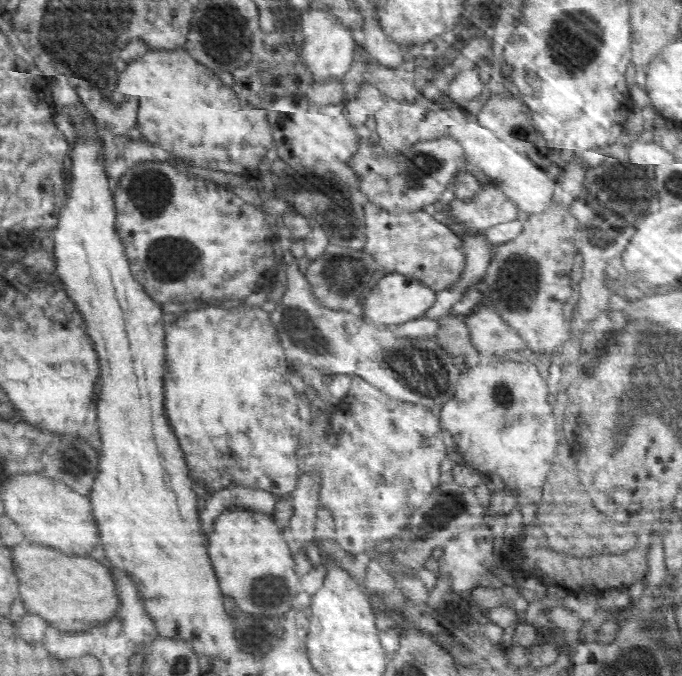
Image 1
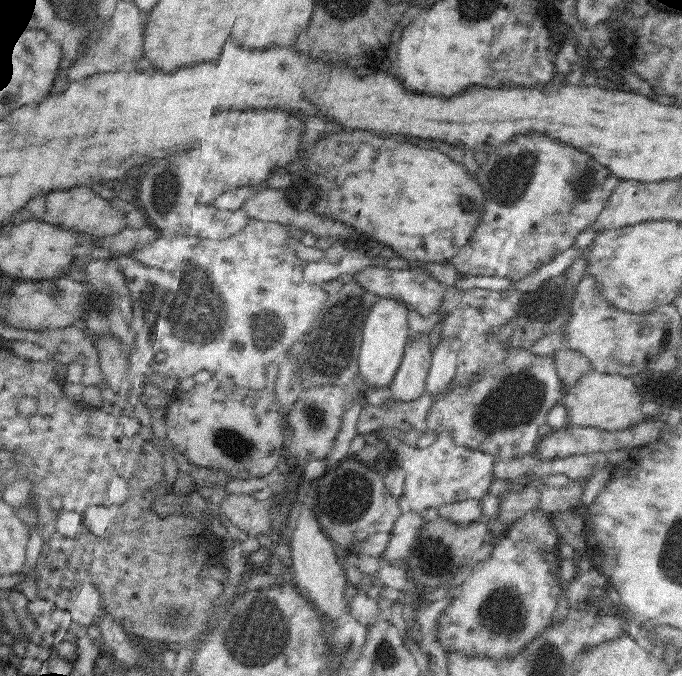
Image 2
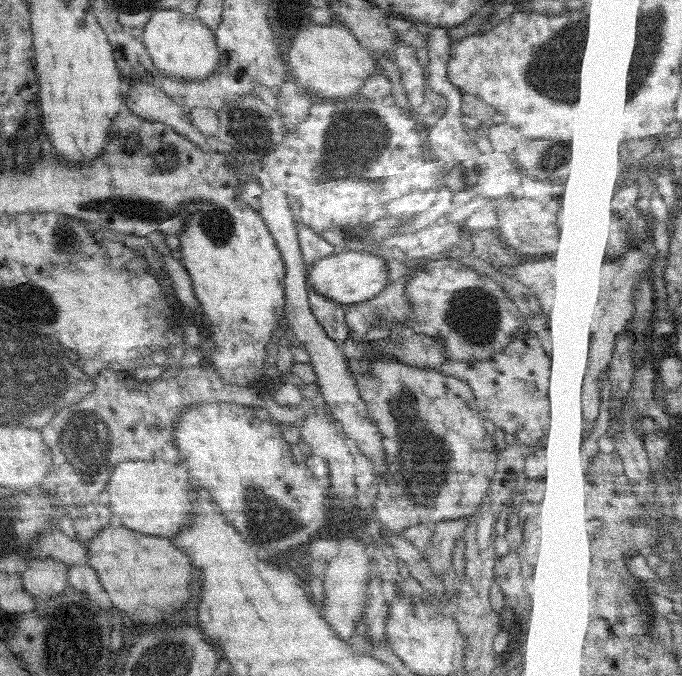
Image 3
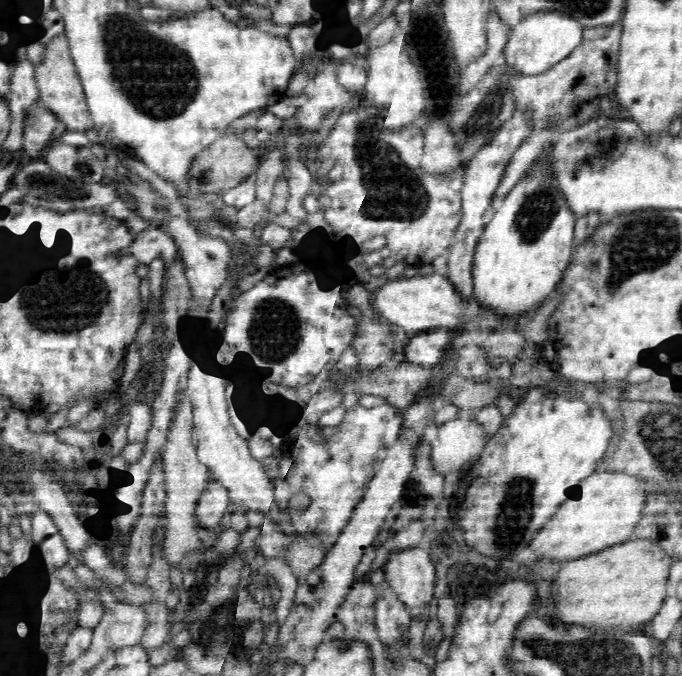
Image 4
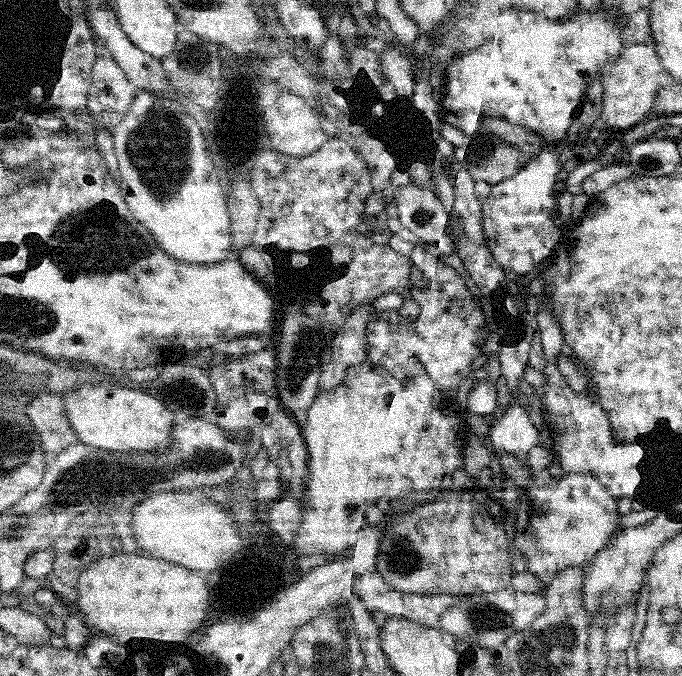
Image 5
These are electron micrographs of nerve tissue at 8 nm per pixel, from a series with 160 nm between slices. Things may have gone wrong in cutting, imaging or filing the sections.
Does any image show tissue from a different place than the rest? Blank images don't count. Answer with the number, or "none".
none

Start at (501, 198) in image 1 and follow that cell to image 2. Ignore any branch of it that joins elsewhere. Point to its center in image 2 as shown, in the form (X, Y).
(443, 473)

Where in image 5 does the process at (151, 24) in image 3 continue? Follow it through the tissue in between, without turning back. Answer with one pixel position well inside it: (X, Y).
(143, 14)

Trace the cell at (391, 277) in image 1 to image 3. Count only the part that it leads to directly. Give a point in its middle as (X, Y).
(350, 276)

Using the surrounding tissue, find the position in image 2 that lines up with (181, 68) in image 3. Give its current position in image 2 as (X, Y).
(648, 254)

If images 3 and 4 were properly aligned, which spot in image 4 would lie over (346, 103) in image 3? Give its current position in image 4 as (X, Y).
(380, 103)

